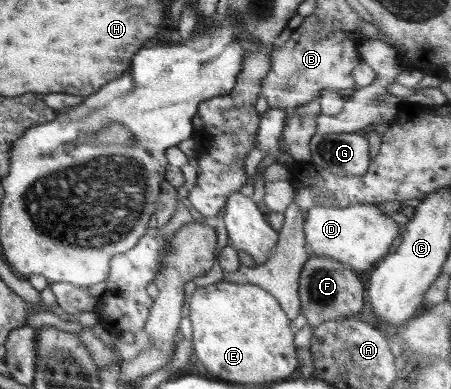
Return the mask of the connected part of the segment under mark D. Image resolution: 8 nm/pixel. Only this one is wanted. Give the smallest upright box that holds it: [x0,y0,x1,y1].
[305,203,404,274]

